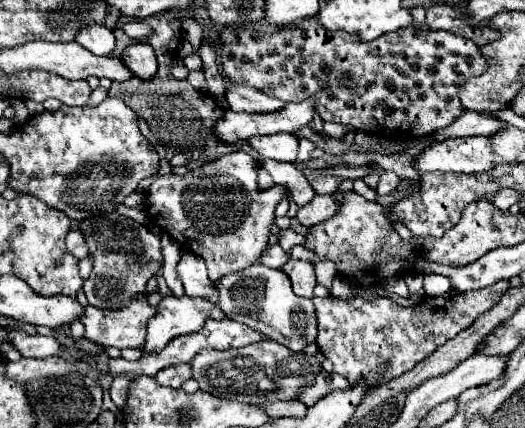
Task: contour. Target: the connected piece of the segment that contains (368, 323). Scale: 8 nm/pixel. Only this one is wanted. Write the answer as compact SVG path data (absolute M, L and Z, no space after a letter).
M499 280L487 288L469 290L467 294L447 292L441 296L425 296L411 308L385 296L373 300L361 296L351 300L339 300L333 296L313 298L317 310L317 346L333 362L333 372L347 378L349 384L359 382L359 378L377 378L379 366L387 362L387 370L383 372L383 378L379 378L379 384L383 384L429 358L439 346L491 310L507 290L509 280Z

